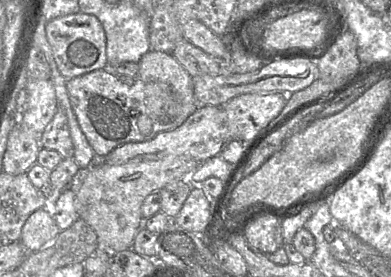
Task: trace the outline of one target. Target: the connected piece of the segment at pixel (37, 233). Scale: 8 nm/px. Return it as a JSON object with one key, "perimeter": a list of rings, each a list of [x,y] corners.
{"perimeter":[[[50,207],[34,211],[25,221],[20,242],[28,252],[37,252],[51,244],[60,233]]]}

